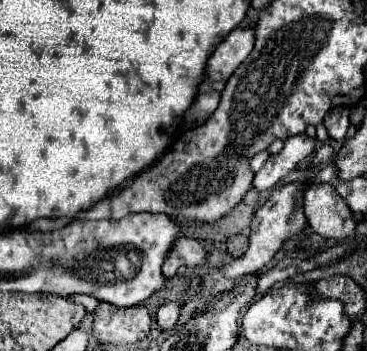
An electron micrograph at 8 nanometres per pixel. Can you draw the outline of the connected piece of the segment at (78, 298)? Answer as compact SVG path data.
M75 294L68 297L68 299L75 303L83 305L88 312L94 312L95 308L97 308L99 305L99 301L96 298L93 297L92 303L92 296L86 294Z

